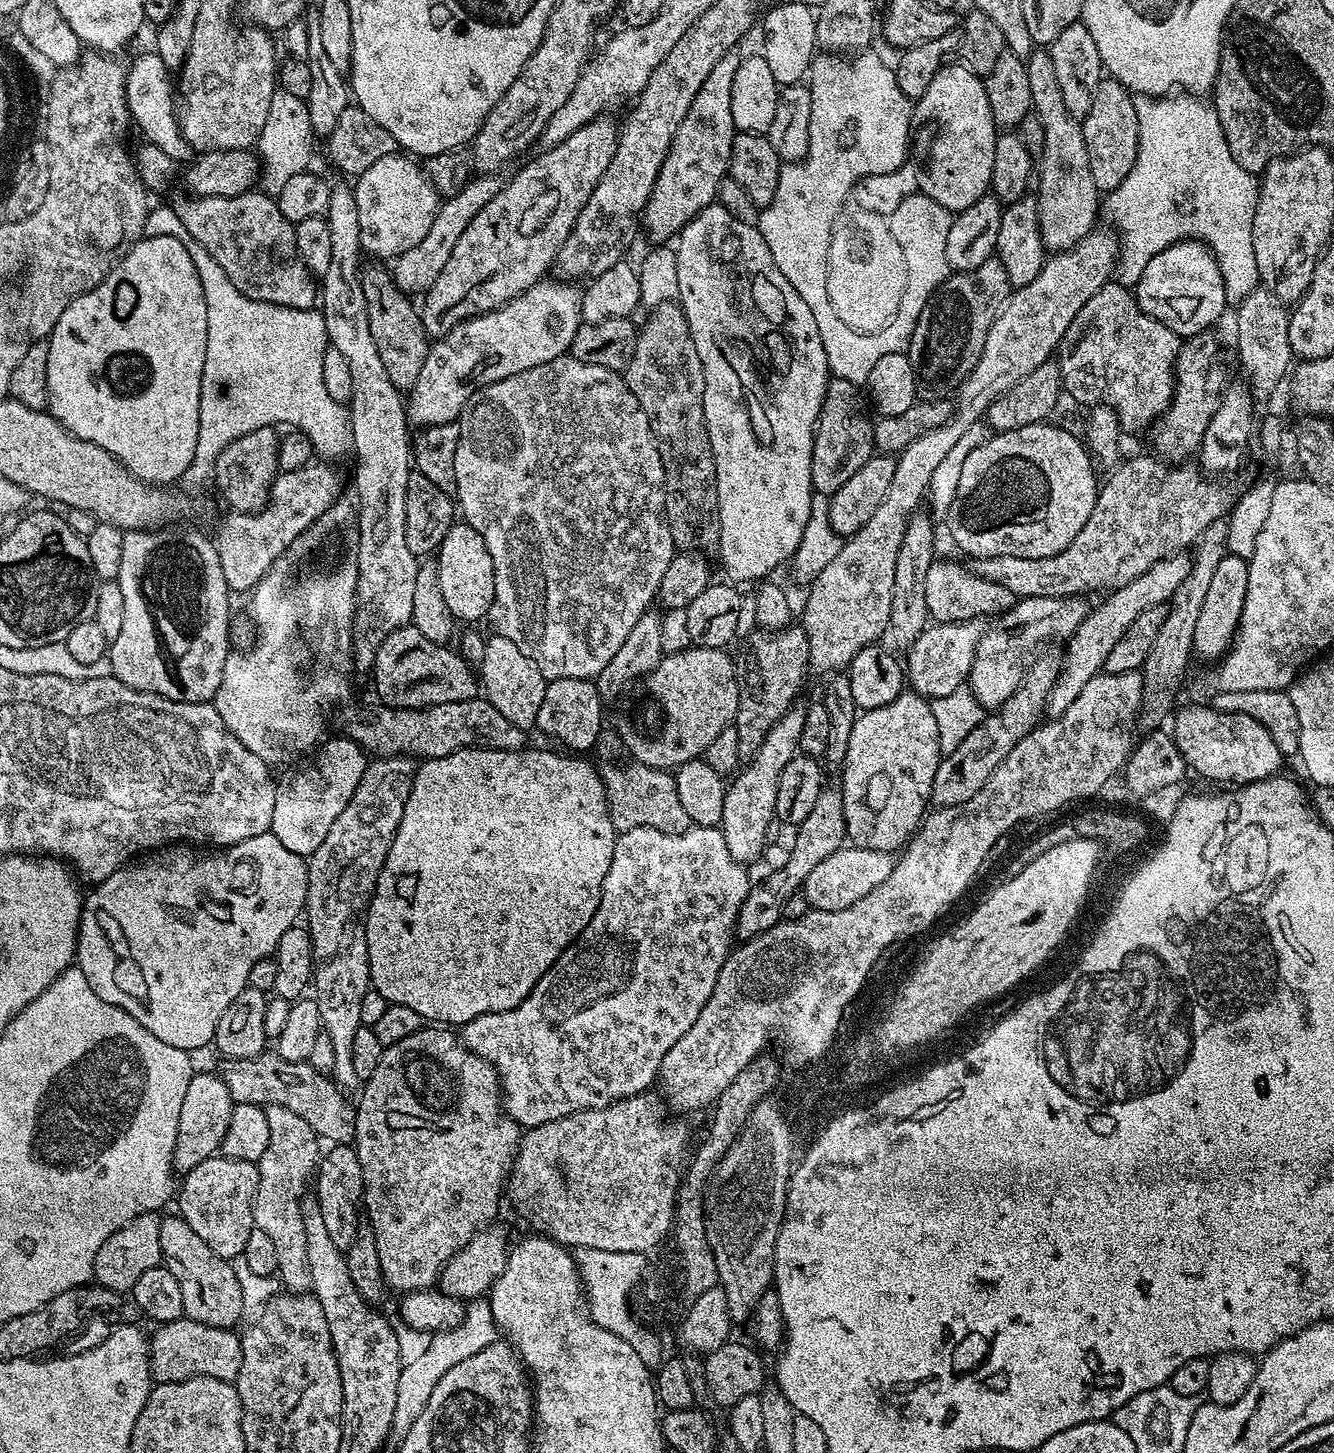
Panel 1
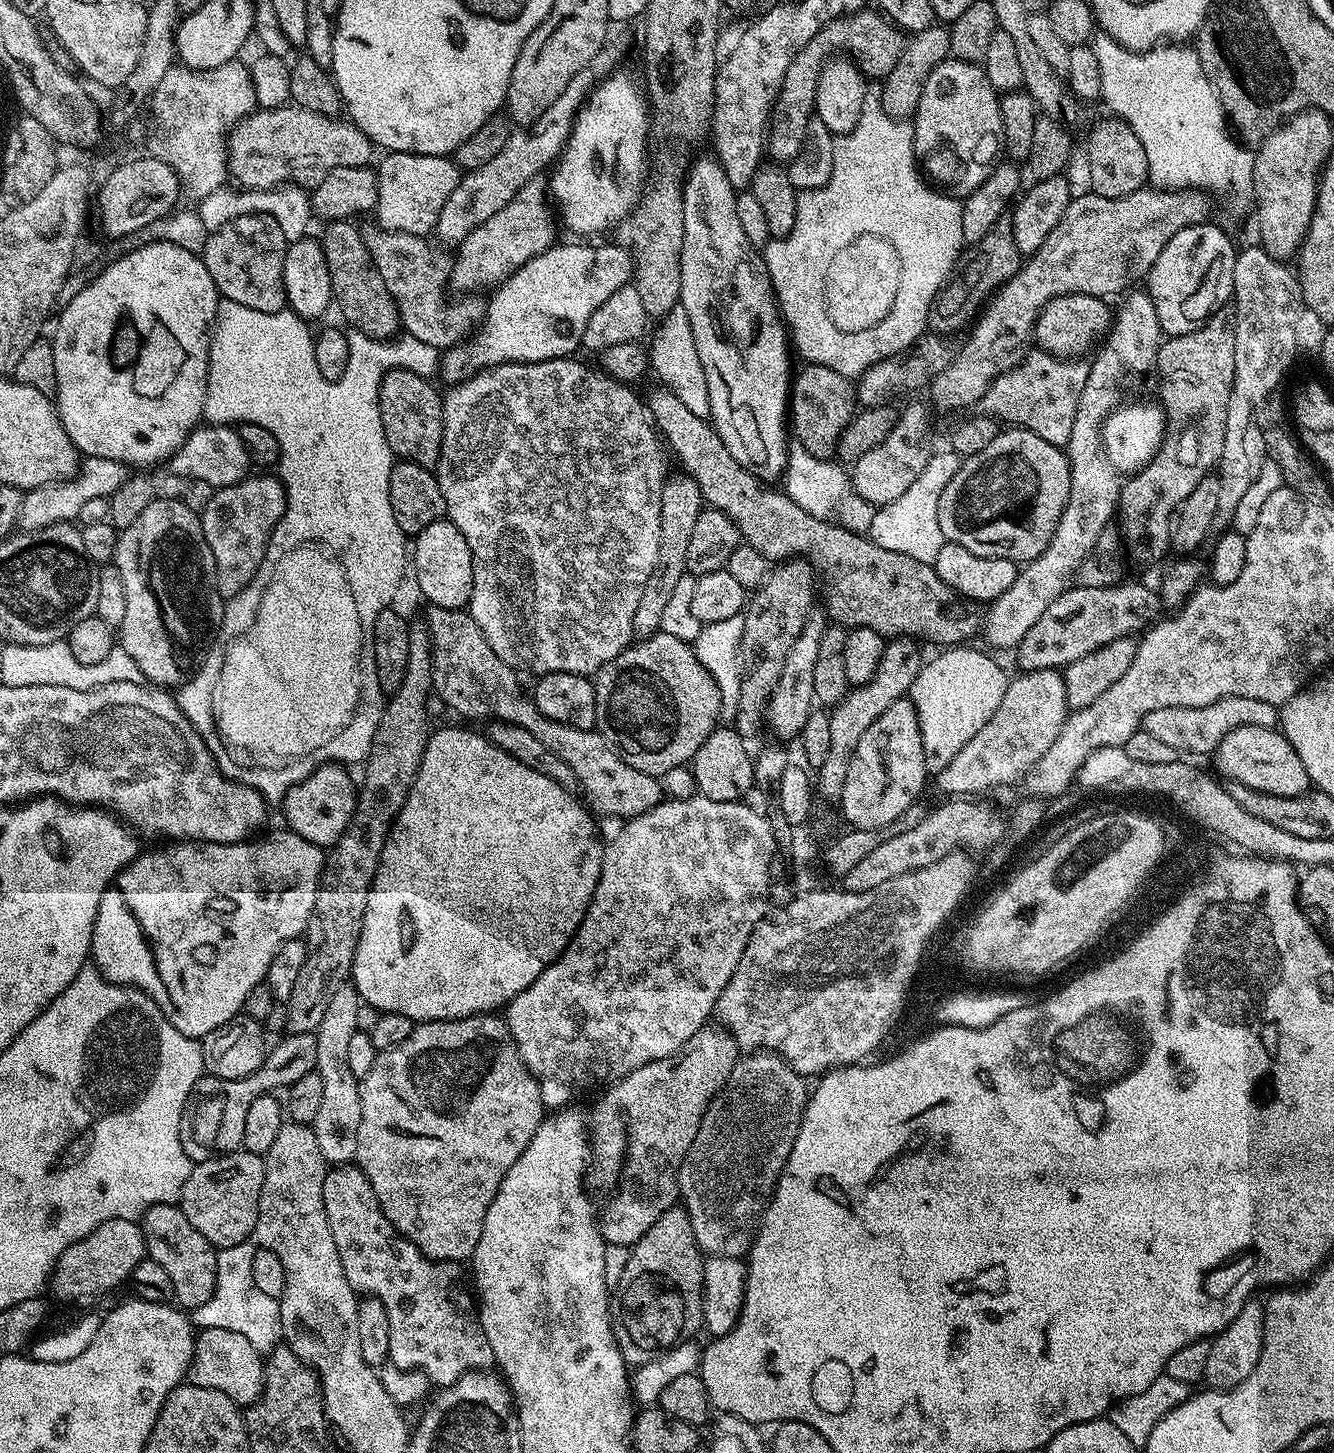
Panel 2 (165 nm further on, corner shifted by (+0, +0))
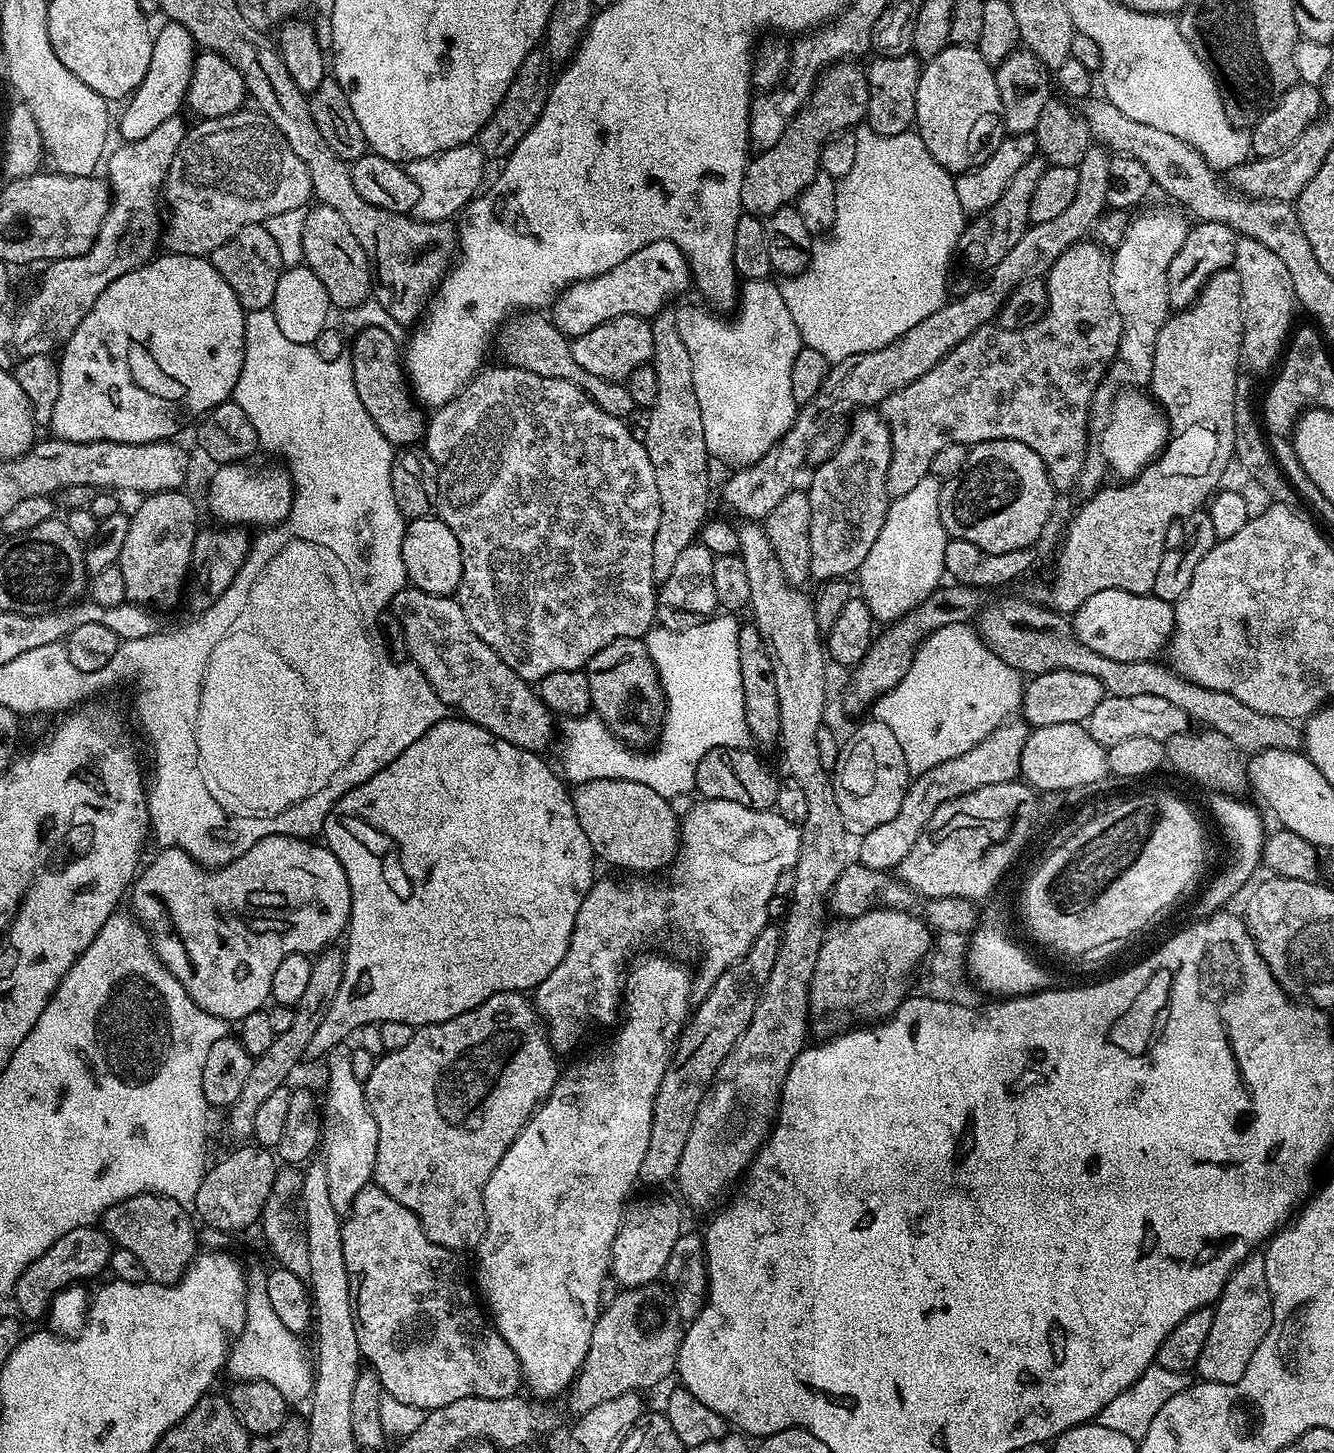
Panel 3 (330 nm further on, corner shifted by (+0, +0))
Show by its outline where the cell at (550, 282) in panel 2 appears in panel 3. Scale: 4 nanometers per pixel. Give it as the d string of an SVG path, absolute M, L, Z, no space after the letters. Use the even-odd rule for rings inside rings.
M669 240L650 242L642 246L642 250L630 254L626 262L618 262L614 270L569 284L552 301L550 319L557 330L569 338L575 338L619 316L655 317L656 313L665 311L667 304L664 303L671 296L686 291L692 283L690 260L681 248Z

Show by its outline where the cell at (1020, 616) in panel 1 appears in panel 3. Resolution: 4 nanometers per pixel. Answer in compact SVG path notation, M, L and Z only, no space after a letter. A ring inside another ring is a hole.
M1098 590L1098 594L1090 594L1086 602L1071 617L1076 636L1090 646L1090 650L1098 650L1102 658L1114 658L1114 662L1142 662L1155 661L1156 656L1165 651L1168 641L1172 639L1172 631L1176 625L1176 610L1173 605L1166 603L1162 598L1154 595L1143 596L1126 590Z

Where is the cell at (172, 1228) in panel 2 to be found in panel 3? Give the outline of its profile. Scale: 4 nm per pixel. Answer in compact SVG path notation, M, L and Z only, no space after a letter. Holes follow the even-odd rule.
M147 1192L118 1202L102 1217L102 1227L117 1248L125 1248L146 1266L148 1280L154 1284L177 1284L198 1255L198 1228L188 1217L189 1209L165 1196Z

